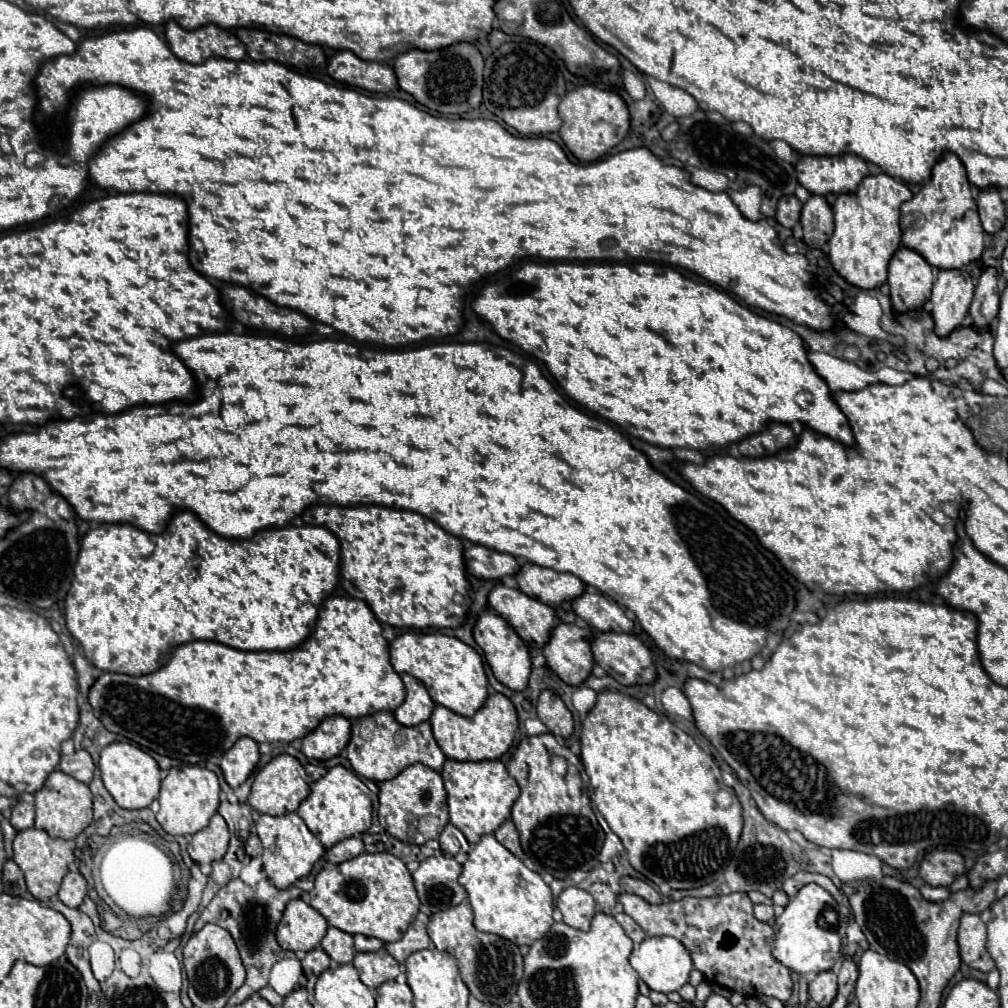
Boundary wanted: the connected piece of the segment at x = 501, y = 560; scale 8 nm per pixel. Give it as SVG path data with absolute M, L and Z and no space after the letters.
M471 546L465 550L467 572L483 580L499 580L503 576L515 576L519 562L505 552L497 552L485 546Z

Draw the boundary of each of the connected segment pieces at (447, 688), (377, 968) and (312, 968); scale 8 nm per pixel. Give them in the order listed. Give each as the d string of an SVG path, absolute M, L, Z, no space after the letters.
M405 632L391 642L391 664L401 674L407 672L421 680L433 702L461 716L473 716L489 696L489 682L483 670L483 658L475 648L455 636Z
M385 948L377 952L359 952L355 954L353 964L359 970L361 982L369 988L377 988L387 980L395 980L401 972L399 964L391 954L387 954Z
M313 948L313 950L307 952L305 958L301 960L303 972L305 972L307 976L319 976L323 970L329 968L329 962L331 962L331 958L325 954L323 948Z

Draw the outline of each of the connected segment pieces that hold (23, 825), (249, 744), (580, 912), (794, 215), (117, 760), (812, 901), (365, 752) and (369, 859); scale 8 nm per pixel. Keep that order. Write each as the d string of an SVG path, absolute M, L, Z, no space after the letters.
M17 802L13 806L13 814L11 814L11 826L15 830L27 830L27 828L33 828L33 818L35 818L35 808L33 804L27 804L27 802Z
M239 738L231 750L227 750L221 758L221 772L225 782L235 788L241 786L253 772L259 762L257 742L251 738Z
M569 886L559 894L557 908L563 914L565 924L569 924L573 928L579 928L583 932L589 930L591 918L597 912L593 896L589 892L585 892L585 890L577 888L577 886Z
M787 196L787 198L781 198L779 200L779 206L777 206L777 222L785 228L793 228L797 222L799 222L799 216L801 216L801 202L795 198L795 196Z
M113 742L109 746L105 746L101 752L99 770L101 770L105 788L109 790L109 794L115 798L115 802L121 808L127 808L127 810L147 808L159 796L161 770L157 766L157 762L134 743Z
M807 884L775 920L773 958L797 974L831 970L835 958L841 954L841 934L845 934L845 926L847 914L833 896L817 884Z
M377 712L371 716L363 716L353 724L353 736L347 746L347 758L353 766L353 770L369 778L377 784L395 778L401 770L405 770L411 764L425 764L437 772L441 772L445 754L441 754L441 748L437 746L431 724L423 722L419 726L403 726L395 720L393 712Z
M363 852L353 860L341 862L341 864L327 864L315 878L315 896L309 902L319 914L325 916L329 926L335 926L349 934L363 934L363 936L375 936L383 942L395 942L403 936L407 926L415 920L419 912L419 898L413 886L413 878L407 870L407 866L393 854L369 854Z

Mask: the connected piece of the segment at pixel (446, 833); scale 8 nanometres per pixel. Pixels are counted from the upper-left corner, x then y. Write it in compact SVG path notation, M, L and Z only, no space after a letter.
M447 824L447 826L445 826L445 830L443 830L441 836L439 836L439 844L441 844L441 850L443 850L445 854L451 854L451 856L469 850L469 846L463 842L461 832L459 832L453 824Z

